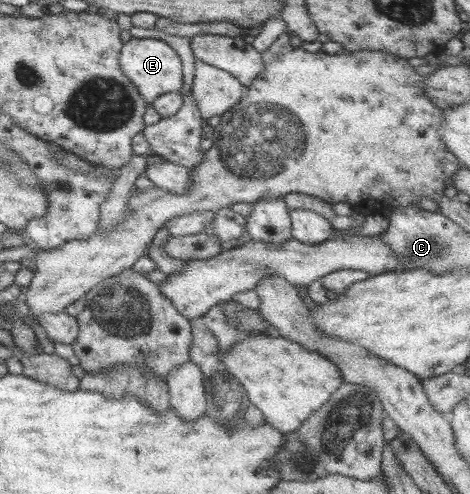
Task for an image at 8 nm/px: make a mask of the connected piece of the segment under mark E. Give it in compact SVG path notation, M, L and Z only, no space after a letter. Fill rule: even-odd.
M131 38L122 45L119 56L120 70L136 86L138 94L147 105L162 94L181 93L183 88L182 63L178 53L163 40L155 38Z

